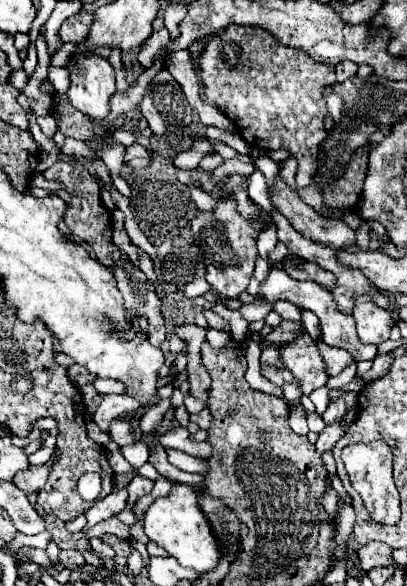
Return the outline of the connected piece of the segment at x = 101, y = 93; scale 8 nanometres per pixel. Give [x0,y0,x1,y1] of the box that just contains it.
[64,54,116,120]

